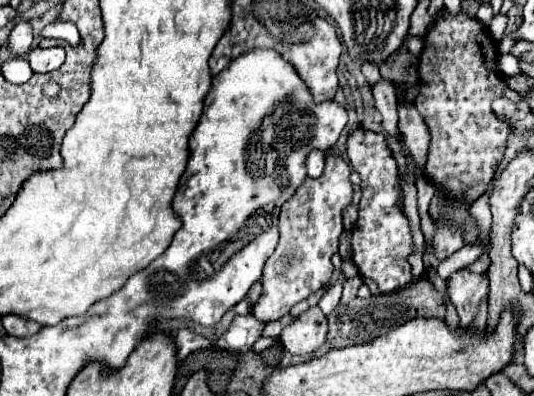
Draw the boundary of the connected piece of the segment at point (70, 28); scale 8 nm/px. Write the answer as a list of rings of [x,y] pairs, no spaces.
[[[53,22],[48,24],[41,32],[42,38],[57,38],[68,41],[70,45],[80,44],[81,37],[78,28],[73,22]]]

